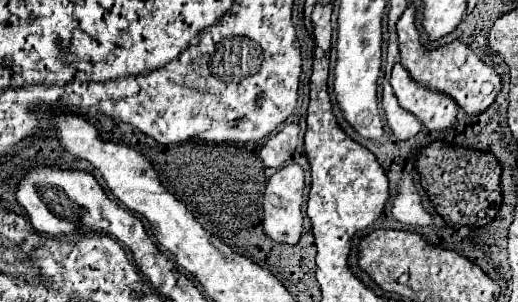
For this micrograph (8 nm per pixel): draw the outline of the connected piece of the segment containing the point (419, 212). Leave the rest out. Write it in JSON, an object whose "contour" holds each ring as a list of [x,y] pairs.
{"contour":[[[405,175],[403,183],[399,185],[399,193],[393,201],[393,217],[405,225],[431,225],[431,215],[423,207],[423,199],[417,193],[411,175]]]}

